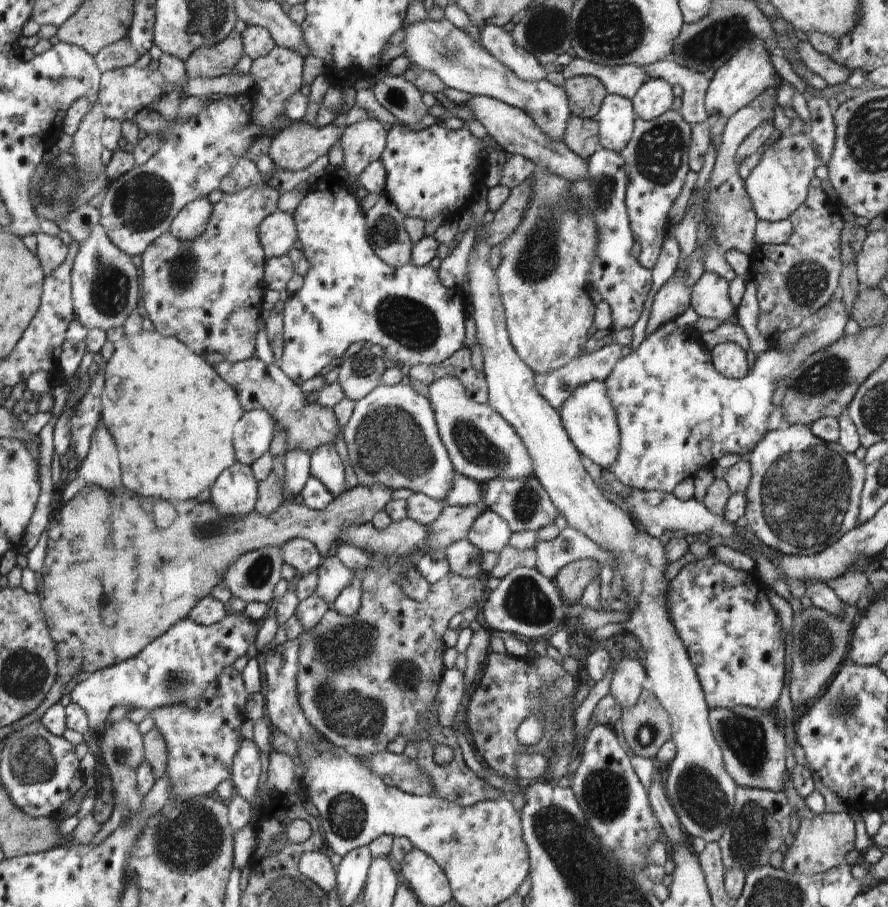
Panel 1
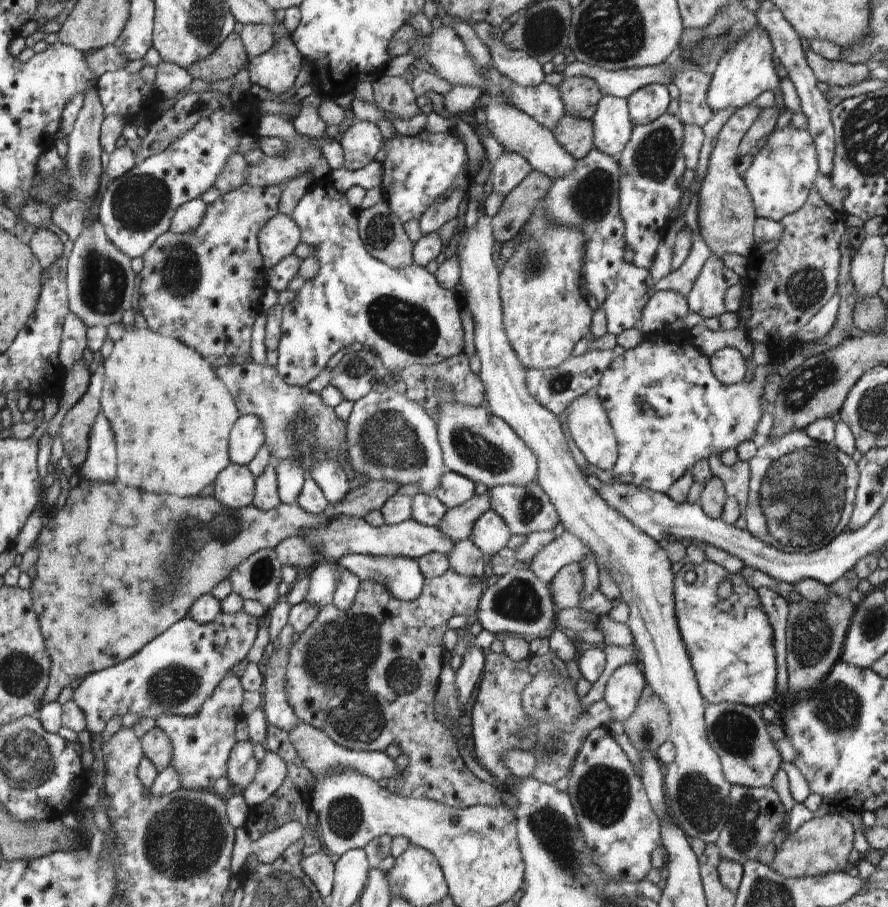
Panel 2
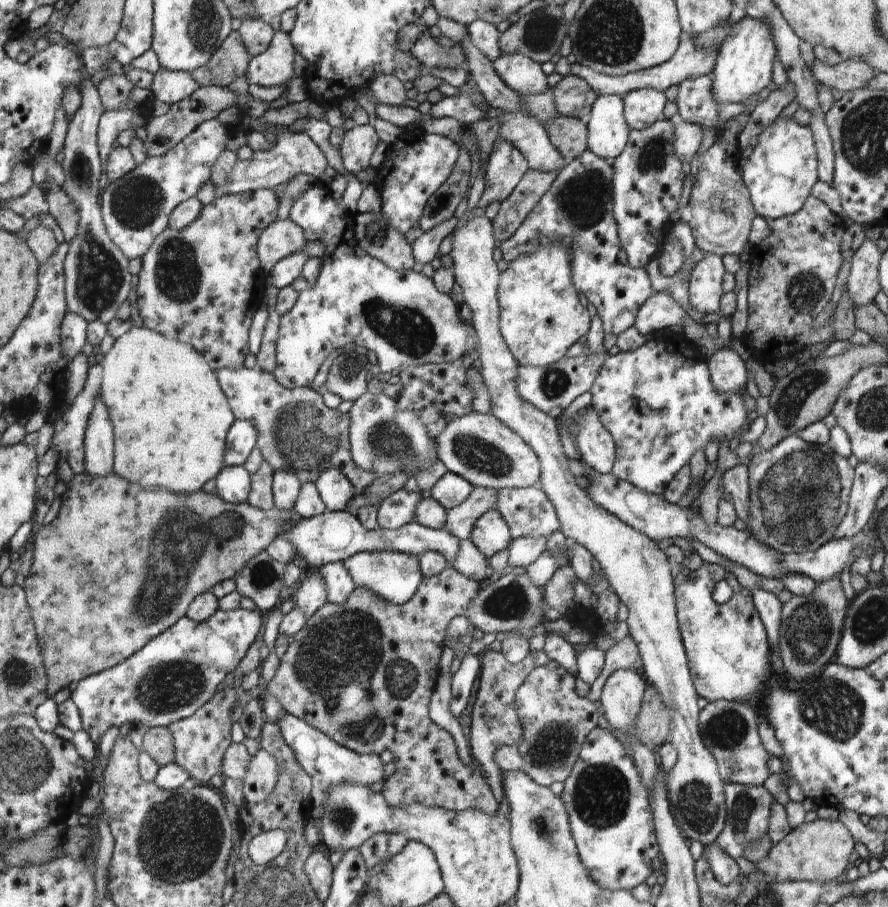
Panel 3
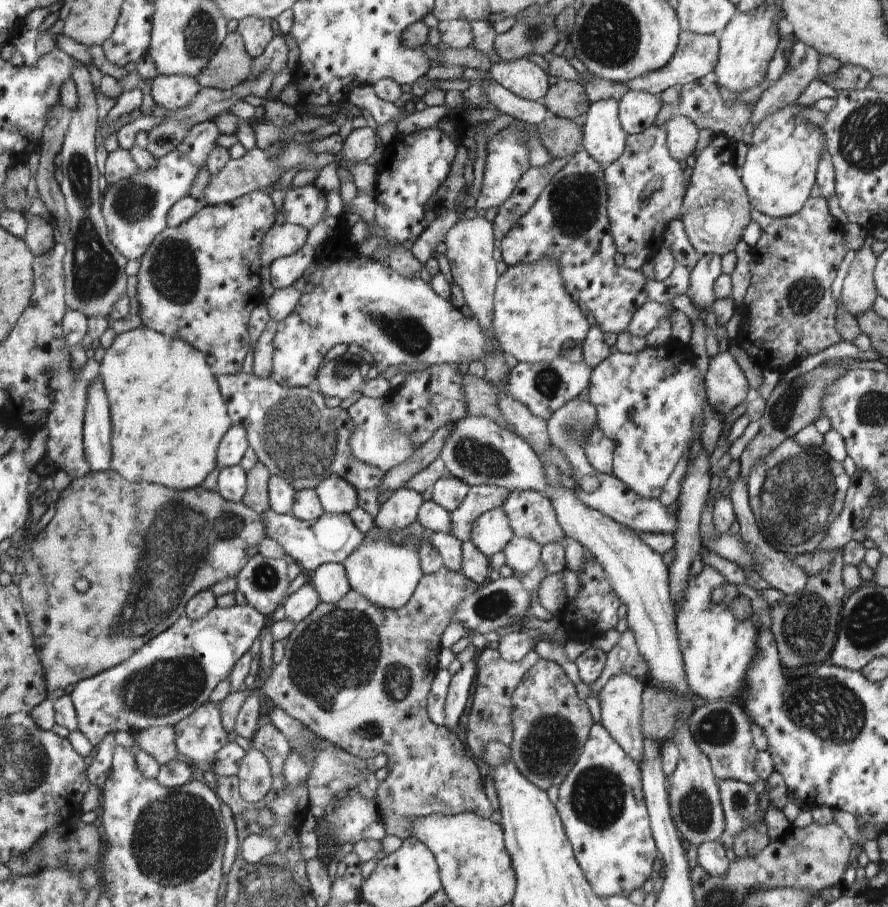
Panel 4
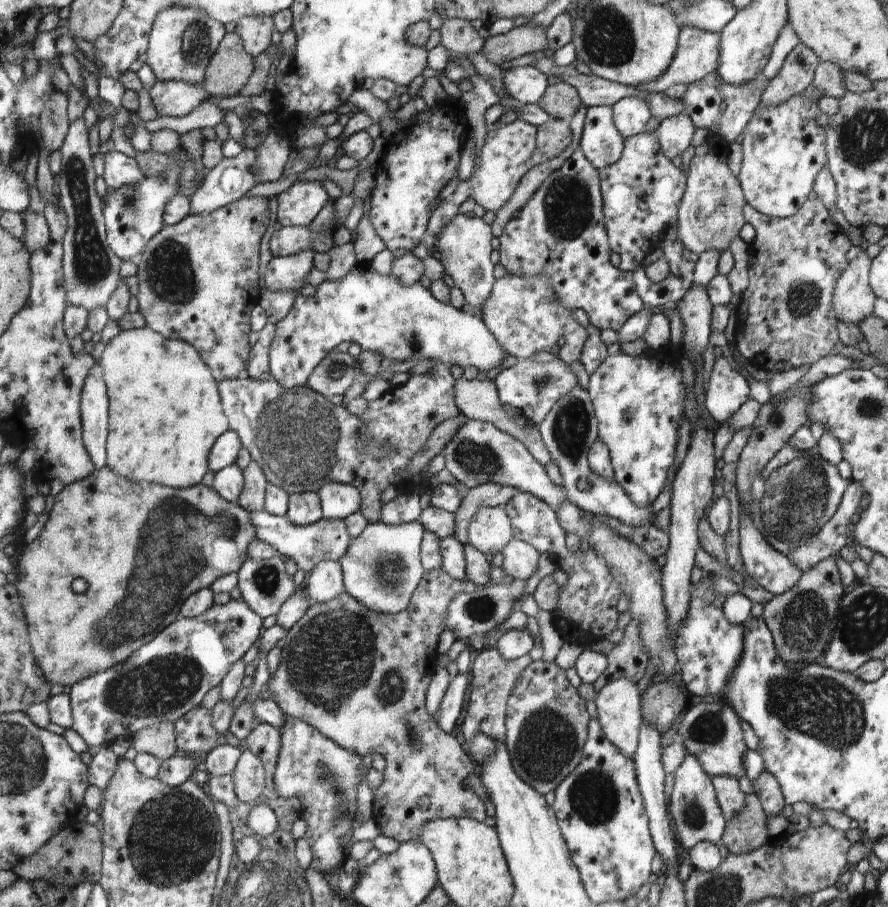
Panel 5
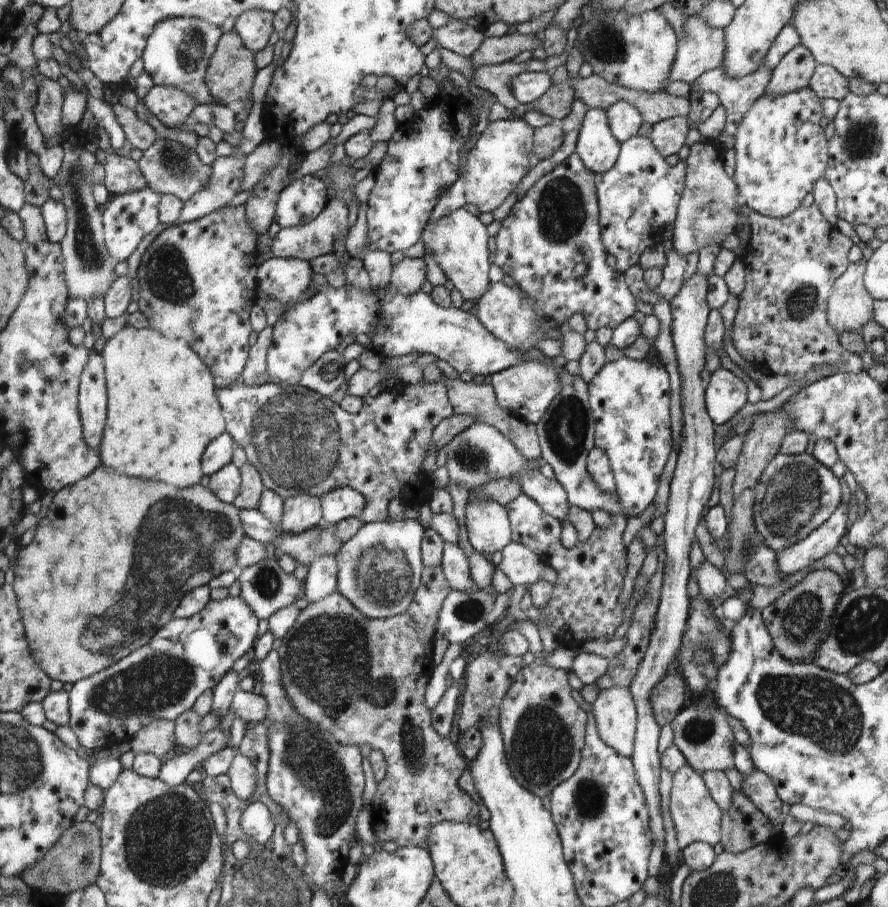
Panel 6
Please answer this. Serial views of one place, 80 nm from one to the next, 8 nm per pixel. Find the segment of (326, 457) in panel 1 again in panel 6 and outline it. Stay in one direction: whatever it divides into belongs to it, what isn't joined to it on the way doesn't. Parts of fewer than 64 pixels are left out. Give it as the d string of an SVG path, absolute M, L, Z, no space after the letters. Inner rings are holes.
M340 487L327 492L322 498L323 518L326 523L335 525L340 521L360 518L367 500L350 487Z

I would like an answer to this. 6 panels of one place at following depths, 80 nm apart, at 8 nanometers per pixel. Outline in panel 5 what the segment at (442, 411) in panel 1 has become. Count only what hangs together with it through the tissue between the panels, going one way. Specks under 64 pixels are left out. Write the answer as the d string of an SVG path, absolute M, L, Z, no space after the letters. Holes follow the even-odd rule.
M468 419L452 440L443 448L445 467L448 472L468 488L486 483L511 486L518 491L532 493L556 512L567 501L567 491L553 483L543 466L528 452L528 449L513 436L498 430L493 424Z

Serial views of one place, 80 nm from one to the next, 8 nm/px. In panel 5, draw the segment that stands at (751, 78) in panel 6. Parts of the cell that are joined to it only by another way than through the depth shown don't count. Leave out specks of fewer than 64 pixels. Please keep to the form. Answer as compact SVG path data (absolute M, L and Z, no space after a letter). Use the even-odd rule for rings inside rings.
M717 72L706 76L704 79L712 82L724 94L725 110L718 121L718 134L732 143L743 133L745 126L752 118L753 112L758 108L754 104L760 104L765 89L764 84L758 79L739 85L728 84L718 76ZM750 108L752 108L752 112L750 112Z

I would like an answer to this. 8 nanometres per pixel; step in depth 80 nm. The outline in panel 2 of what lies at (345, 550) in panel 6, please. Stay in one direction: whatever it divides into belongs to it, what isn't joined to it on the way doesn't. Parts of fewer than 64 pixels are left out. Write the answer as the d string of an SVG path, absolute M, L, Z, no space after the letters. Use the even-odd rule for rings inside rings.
M353 554L339 558L338 564L355 574L359 582L383 584L390 596L401 601L415 601L426 579L418 560L408 557Z

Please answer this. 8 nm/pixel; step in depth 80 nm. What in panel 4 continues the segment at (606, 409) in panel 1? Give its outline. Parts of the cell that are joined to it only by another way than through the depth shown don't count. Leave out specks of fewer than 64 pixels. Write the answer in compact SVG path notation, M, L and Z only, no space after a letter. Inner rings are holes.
M596 426L585 439L584 452L588 462L598 471L612 475L616 444Z

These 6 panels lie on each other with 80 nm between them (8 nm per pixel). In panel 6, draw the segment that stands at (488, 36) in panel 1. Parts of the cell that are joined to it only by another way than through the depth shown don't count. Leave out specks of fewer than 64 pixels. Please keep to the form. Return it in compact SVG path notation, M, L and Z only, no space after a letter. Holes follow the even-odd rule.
M524 71L512 83L511 89L520 107L540 98L552 86L551 76L544 71Z

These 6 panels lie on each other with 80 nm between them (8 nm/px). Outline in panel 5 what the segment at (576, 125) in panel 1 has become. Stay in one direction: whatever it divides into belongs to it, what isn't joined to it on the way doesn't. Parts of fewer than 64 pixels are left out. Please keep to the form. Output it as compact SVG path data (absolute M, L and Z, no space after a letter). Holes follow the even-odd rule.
M548 117L548 120L537 126L535 148L542 152L544 160L558 156L572 144L571 126L567 121Z

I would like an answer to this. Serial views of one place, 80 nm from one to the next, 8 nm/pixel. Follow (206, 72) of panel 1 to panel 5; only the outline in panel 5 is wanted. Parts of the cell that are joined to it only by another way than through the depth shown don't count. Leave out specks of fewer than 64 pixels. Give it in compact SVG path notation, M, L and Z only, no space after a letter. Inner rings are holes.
M236 32L228 33L219 44L219 50L207 68L207 79L202 84L210 97L238 94L255 72L252 55L242 45L243 39Z

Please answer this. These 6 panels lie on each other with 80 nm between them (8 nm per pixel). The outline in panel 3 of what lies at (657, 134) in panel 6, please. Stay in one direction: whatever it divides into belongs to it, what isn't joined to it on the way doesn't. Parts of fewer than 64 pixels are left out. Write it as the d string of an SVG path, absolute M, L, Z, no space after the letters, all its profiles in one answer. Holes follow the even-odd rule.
M679 117L674 118L672 124L675 128L674 149L676 156L684 165L684 175L686 176L690 174L689 162L700 148L703 132L701 126L683 121Z

